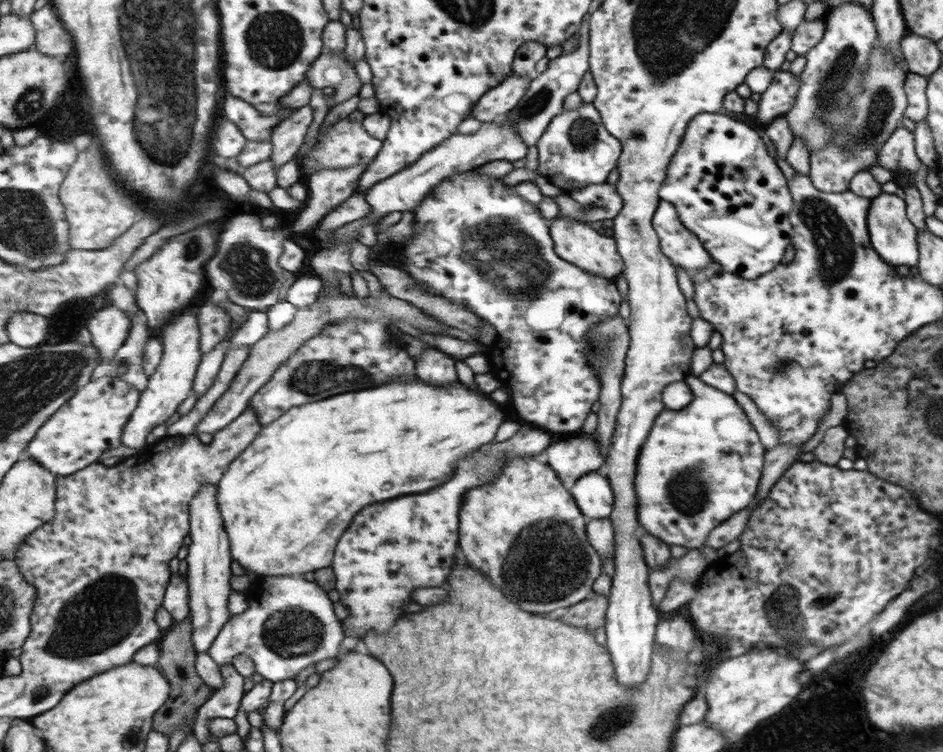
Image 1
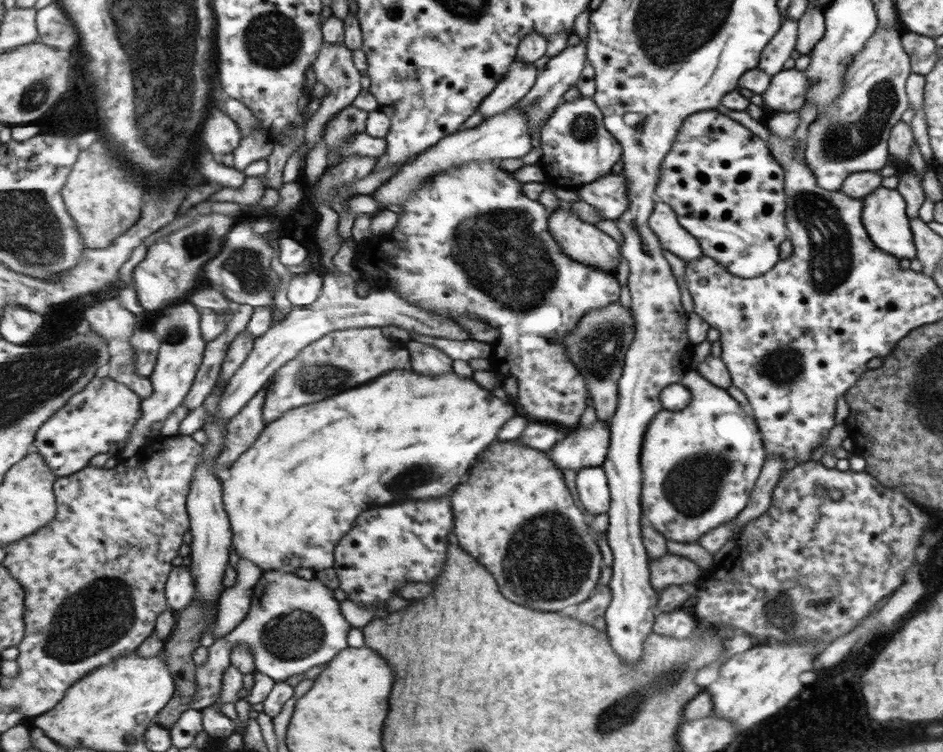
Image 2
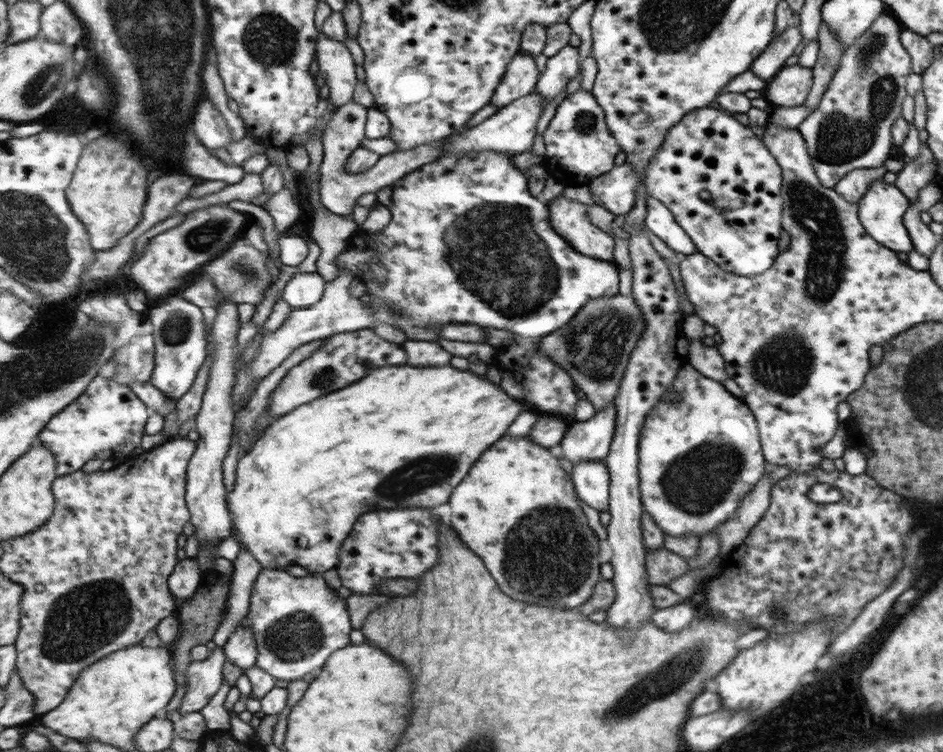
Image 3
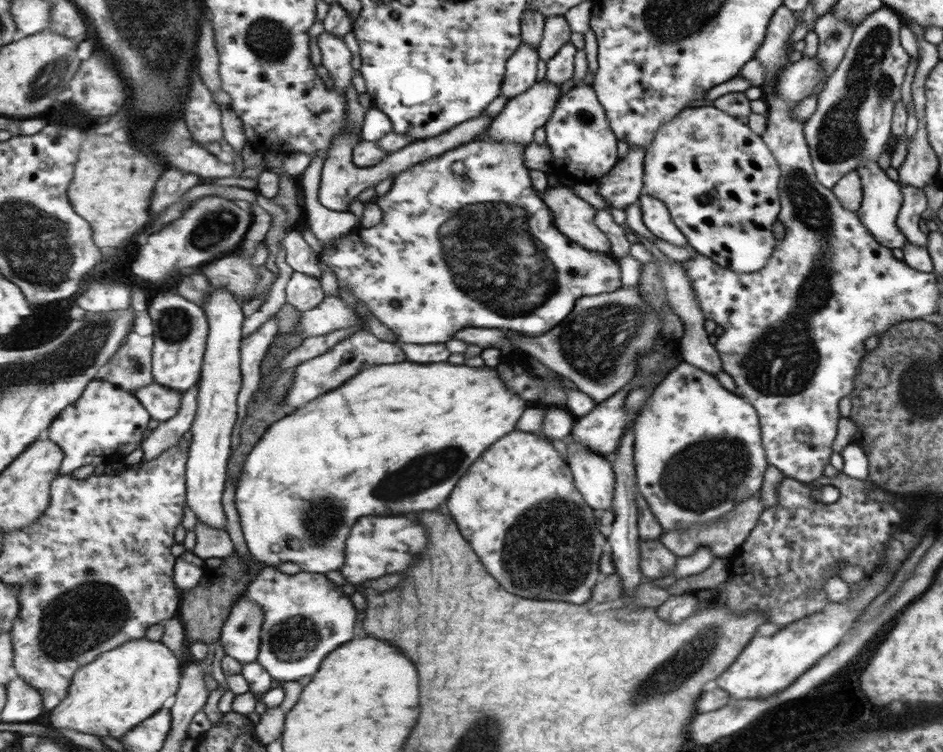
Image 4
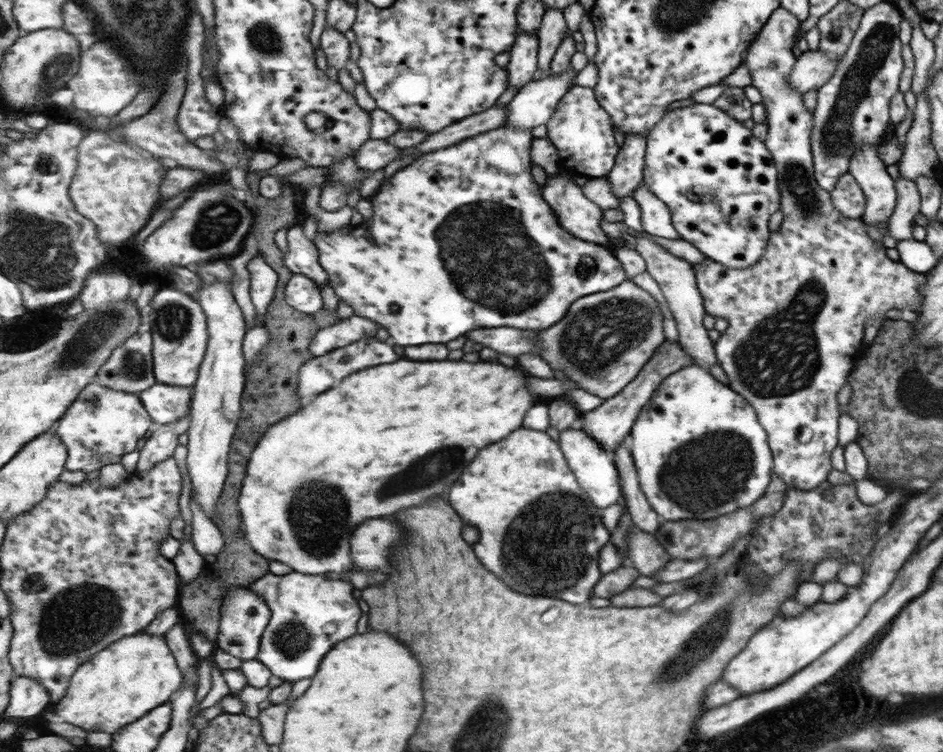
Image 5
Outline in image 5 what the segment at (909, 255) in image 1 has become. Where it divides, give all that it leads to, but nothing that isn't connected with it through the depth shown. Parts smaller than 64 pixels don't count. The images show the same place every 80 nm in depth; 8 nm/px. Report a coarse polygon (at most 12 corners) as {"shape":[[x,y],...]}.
{"shape":[[875,145],[860,146],[847,172],[865,197],[860,219],[882,230],[896,248],[886,225],[896,206],[895,181]]}

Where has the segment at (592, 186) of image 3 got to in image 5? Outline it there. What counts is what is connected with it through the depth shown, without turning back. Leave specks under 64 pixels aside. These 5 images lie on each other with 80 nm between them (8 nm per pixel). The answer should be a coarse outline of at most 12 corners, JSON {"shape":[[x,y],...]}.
{"shape":[[624,135],[605,176],[618,198],[643,183],[647,137]]}

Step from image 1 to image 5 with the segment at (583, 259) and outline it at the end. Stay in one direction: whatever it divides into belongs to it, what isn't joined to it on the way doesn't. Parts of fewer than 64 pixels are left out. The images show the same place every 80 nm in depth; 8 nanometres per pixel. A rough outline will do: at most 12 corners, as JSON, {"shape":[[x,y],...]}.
{"shape":[[548,175],[545,200],[574,237],[602,245],[601,208],[565,178]]}

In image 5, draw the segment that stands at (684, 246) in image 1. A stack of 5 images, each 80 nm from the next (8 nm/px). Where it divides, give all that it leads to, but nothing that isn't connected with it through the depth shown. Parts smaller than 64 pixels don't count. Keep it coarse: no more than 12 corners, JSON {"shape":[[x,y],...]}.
{"shape":[[645,184],[630,197],[641,228],[661,238],[679,238],[671,210]]}

